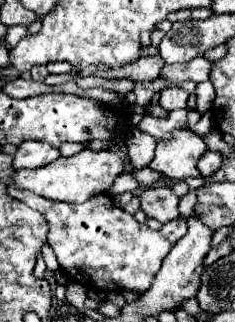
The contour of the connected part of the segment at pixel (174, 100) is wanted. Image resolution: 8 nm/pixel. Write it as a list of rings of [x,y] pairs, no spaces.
[[[167,87],[167,89],[161,91],[159,103],[161,103],[161,107],[165,111],[173,111],[173,109],[185,109],[187,99],[189,99],[189,95],[183,89],[179,89],[179,87]]]

